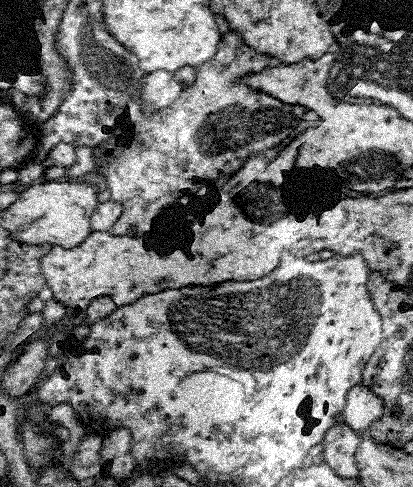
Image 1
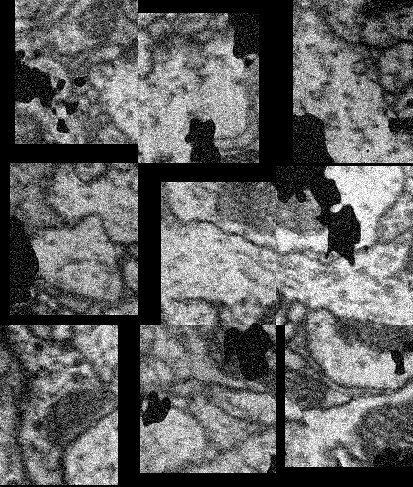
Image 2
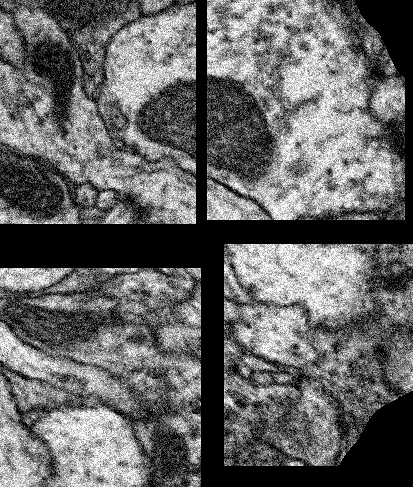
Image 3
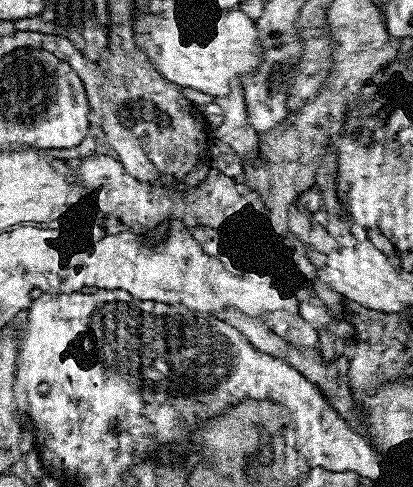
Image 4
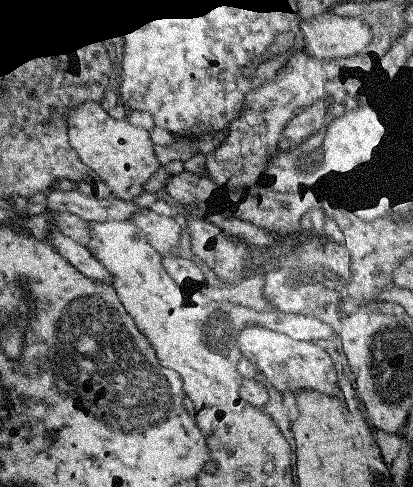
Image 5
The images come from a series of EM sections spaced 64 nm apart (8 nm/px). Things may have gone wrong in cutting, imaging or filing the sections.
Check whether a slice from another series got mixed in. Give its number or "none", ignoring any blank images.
none

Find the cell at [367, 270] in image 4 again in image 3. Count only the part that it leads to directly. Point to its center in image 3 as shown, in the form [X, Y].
[276, 336]

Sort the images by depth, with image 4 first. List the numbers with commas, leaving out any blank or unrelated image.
4, 5, 1, 2, 3

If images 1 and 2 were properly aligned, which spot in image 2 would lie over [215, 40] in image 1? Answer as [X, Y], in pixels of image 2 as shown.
[206, 440]

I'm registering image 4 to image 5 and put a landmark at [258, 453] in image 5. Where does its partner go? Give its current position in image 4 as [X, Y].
[32, 251]

